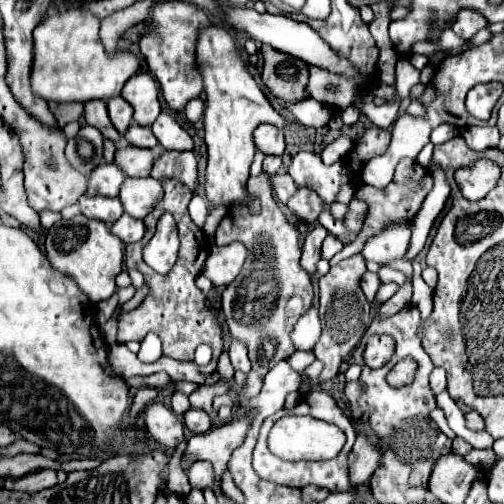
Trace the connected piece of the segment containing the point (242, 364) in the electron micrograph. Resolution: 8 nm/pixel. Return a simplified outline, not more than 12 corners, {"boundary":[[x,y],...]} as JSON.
{"boundary":[[240,341],[230,343],[232,367],[248,373],[248,349]]}

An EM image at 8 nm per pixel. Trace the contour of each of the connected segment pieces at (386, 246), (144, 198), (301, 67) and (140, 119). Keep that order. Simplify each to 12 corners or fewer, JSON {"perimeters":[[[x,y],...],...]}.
{"perimeters":[[[394,223],[370,237],[362,255],[384,267],[404,259],[410,227]],[[126,179],[118,199],[144,219],[162,199],[160,181]],[[262,45],[262,81],[286,101],[308,97],[300,59]],[[150,73],[126,81],[122,97],[138,125],[160,115],[158,83]]]}

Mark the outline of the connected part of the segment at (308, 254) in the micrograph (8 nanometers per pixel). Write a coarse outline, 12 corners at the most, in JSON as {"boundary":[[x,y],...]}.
{"boundary":[[316,225],[302,247],[302,269],[316,273],[328,231]]}

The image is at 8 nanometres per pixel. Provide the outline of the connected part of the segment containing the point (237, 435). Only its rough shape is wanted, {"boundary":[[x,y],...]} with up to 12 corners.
{"boundary":[[248,421],[214,427],[188,439],[192,461],[210,461],[214,485],[222,489],[232,451]]}

